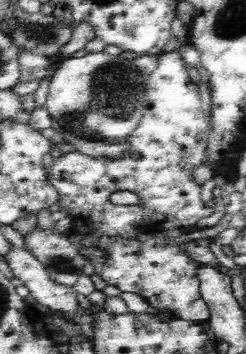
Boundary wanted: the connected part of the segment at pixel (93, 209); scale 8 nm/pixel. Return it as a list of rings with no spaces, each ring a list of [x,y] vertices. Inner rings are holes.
[[[180,49],[164,52],[158,57],[156,68],[145,80],[144,107],[142,120],[129,140],[131,147],[120,158],[95,159],[75,150],[54,160],[48,182],[60,195],[55,208],[62,213],[62,226],[68,234],[80,237],[83,250],[79,250],[91,260],[95,272],[101,275],[104,282],[119,286],[121,292],[134,292],[142,296],[146,303],[178,319],[206,324],[209,312],[204,301],[200,300],[196,282],[198,263],[180,253],[178,245],[167,245],[165,242],[171,237],[188,233],[186,230],[193,230],[200,218],[212,213],[212,203],[201,199],[201,187],[190,174],[206,160],[210,132],[202,111],[198,86],[188,76],[186,61],[180,54]],[[124,190],[137,194],[143,206],[153,210],[151,215],[144,217],[138,205],[118,205],[110,201],[110,194]],[[62,208],[69,209],[71,214],[66,215]]]

